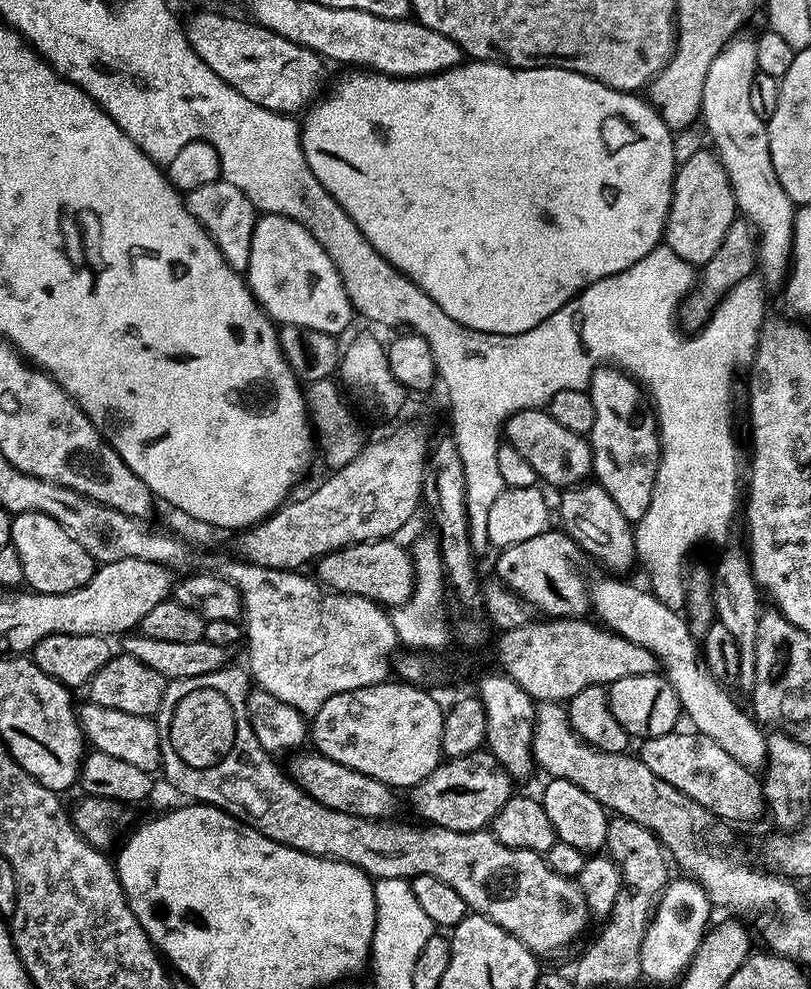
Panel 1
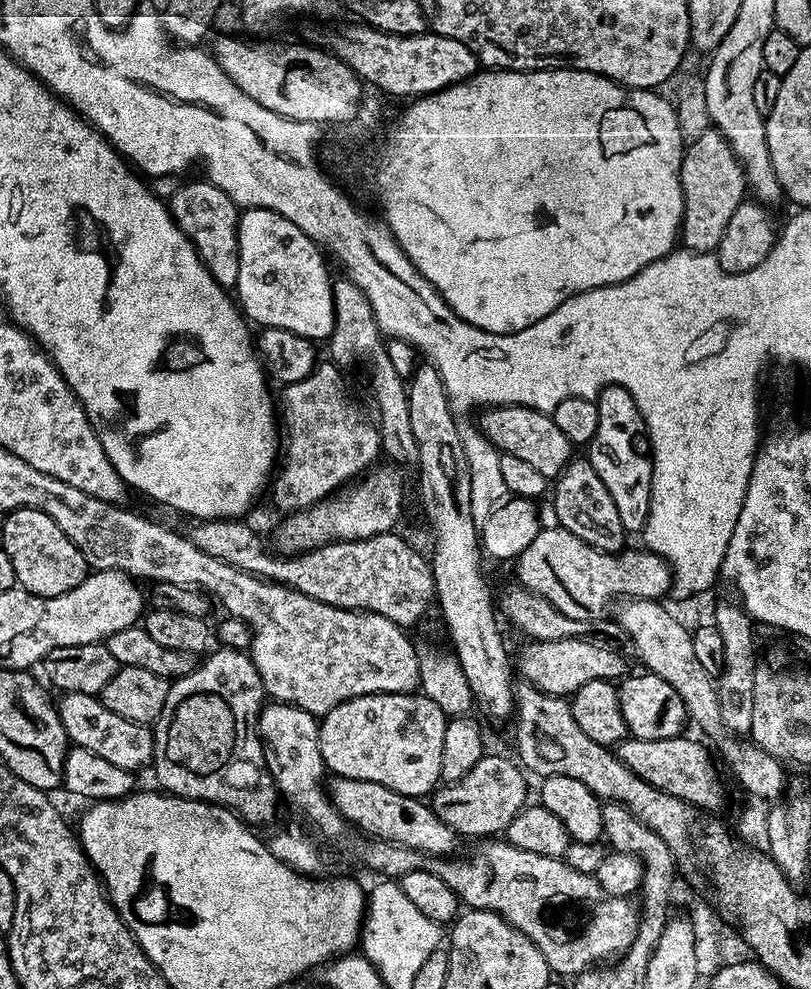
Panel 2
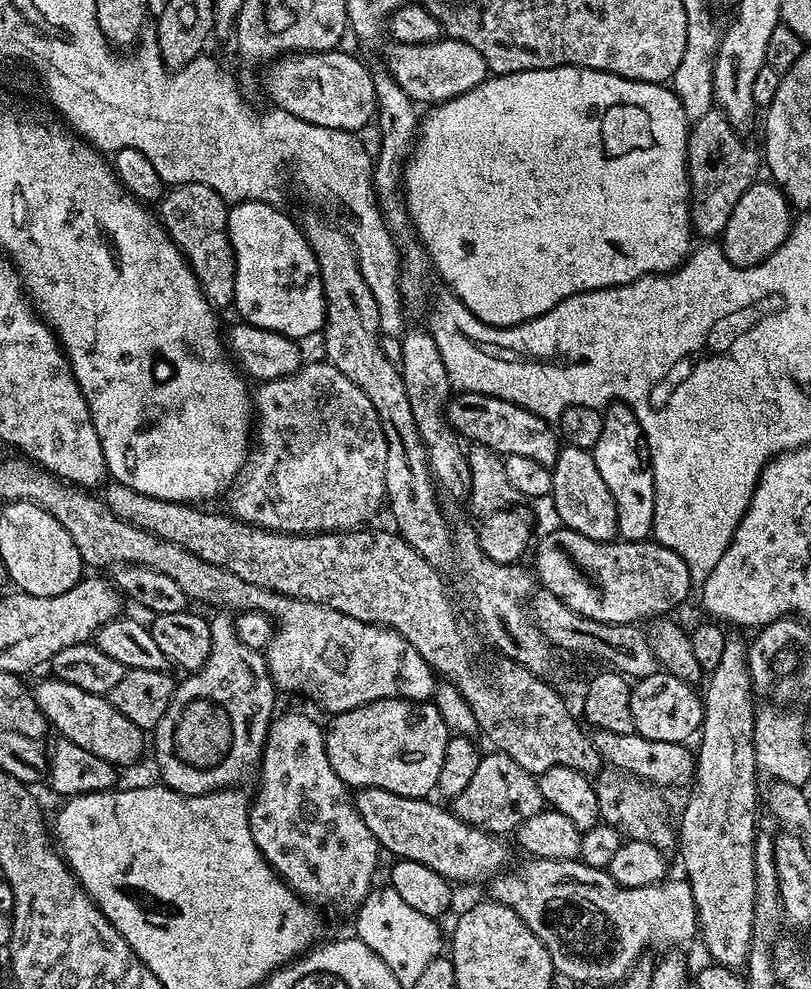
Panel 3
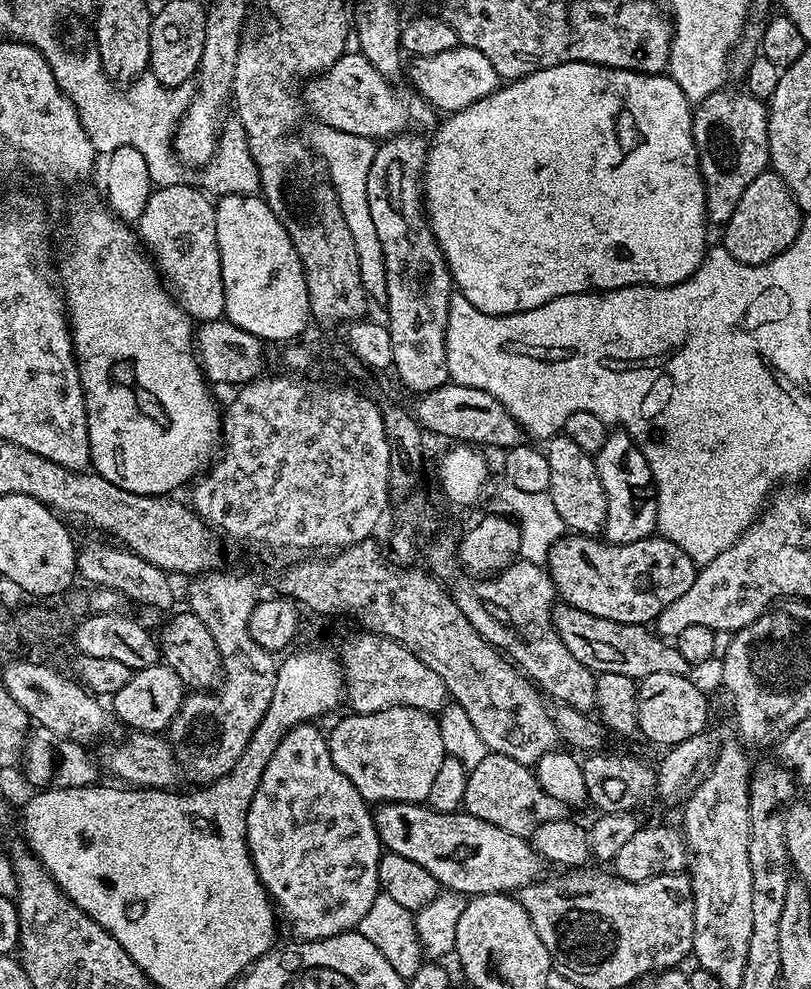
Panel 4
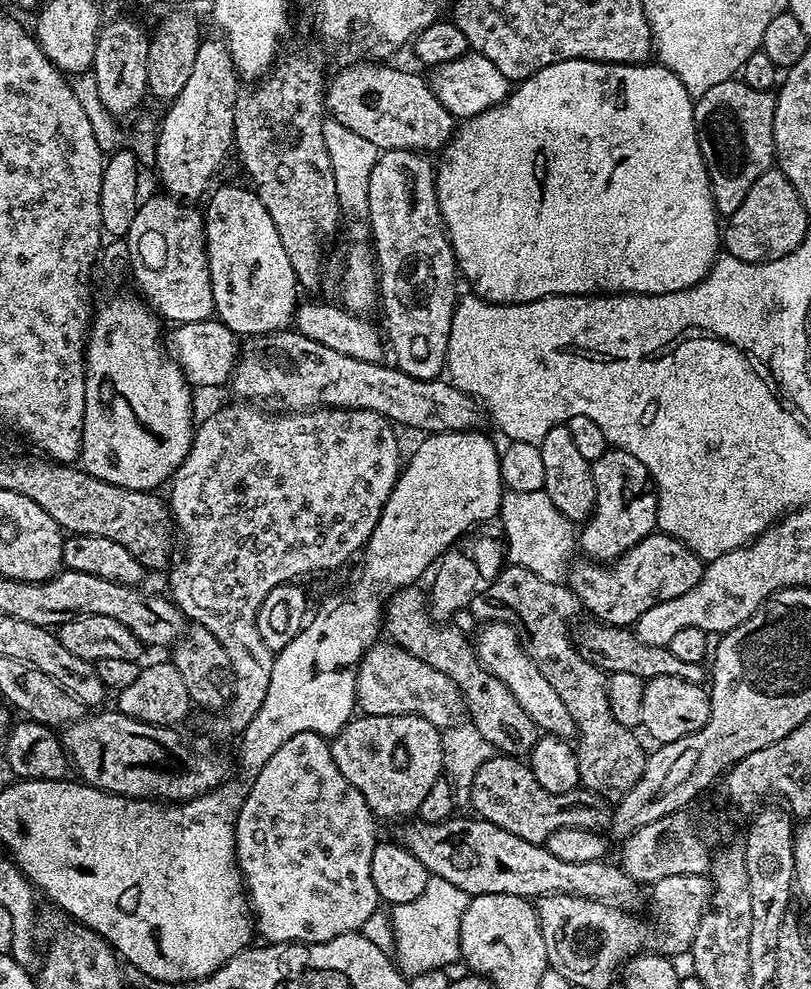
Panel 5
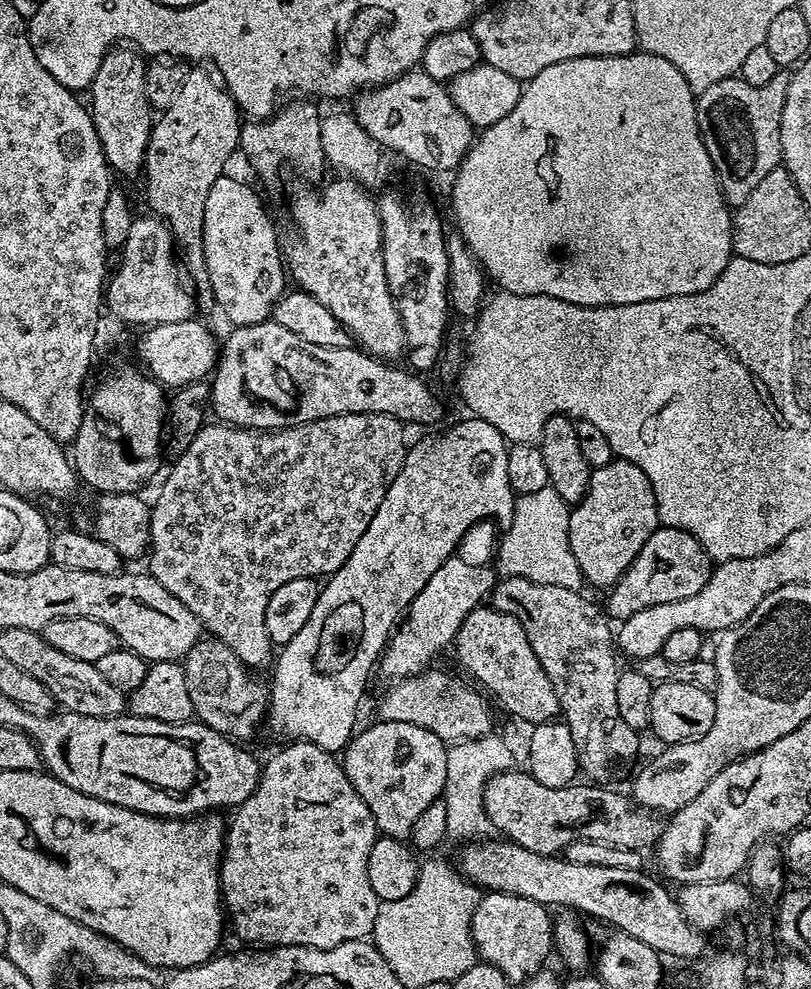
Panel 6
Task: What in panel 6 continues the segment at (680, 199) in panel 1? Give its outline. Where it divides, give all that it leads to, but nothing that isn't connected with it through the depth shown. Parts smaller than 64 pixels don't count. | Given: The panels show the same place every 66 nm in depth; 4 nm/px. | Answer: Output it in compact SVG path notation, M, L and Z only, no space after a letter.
M784 70L770 78L766 86L750 86L745 80L729 78L714 82L714 86L696 96L698 130L729 205L746 202L750 190L754 190L770 170L781 167L780 127L789 79L789 73Z

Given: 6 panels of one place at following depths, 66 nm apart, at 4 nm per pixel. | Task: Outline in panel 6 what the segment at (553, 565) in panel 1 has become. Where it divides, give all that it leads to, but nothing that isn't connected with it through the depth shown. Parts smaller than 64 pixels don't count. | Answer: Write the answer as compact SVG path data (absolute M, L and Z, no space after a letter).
M657 527L638 550L634 562L620 576L620 581L607 593L606 612L613 621L623 622L630 614L646 610L646 606L662 606L662 602L678 602L698 594L710 578L714 561L704 548L686 530Z

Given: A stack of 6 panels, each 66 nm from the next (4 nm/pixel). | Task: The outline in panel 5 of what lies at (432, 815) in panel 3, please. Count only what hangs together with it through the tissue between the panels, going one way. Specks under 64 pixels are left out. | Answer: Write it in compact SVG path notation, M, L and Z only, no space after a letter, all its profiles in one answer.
M416 818L404 828L402 843L422 866L432 875L446 882L454 882L458 890L465 892L468 897L482 894L514 894L525 898L539 898L554 894L570 894L591 900L600 900L604 904L613 904L616 908L636 910L640 904L641 885L631 880L619 863L608 864L604 860L598 862L562 862L562 858L554 858L544 844L526 842L526 838L518 838L518 834L510 834L510 830L502 830L502 826L494 826L494 822L486 822L479 818L472 820L456 820L449 818L437 824L425 824Z

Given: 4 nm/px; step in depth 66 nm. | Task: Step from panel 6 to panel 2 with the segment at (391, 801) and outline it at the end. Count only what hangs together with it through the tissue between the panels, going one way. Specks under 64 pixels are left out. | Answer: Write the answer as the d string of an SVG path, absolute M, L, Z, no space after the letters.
M379 692L355 696L330 710L319 721L320 749L324 767L332 776L362 778L366 782L378 782L378 786L390 786L398 794L424 798L441 783L442 738L446 738L449 717L438 706L416 692Z

